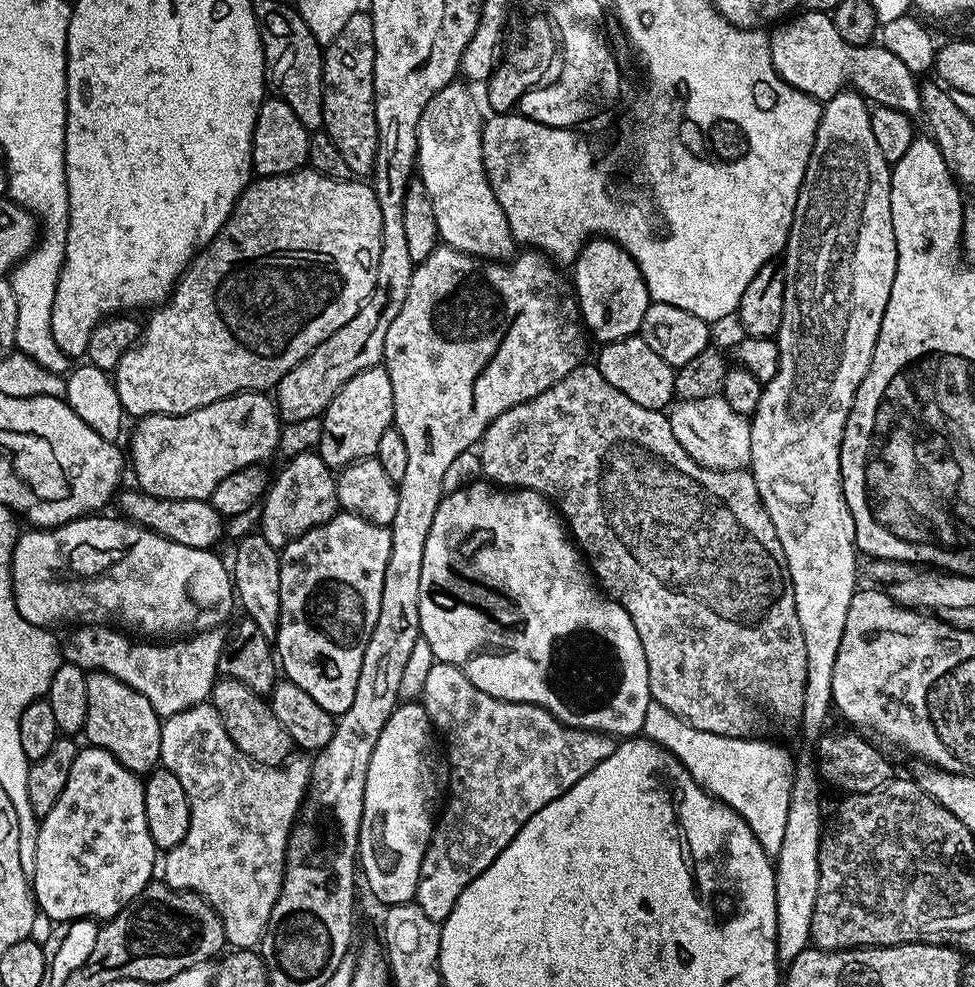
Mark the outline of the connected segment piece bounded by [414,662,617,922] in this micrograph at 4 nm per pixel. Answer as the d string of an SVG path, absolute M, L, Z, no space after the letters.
M437 662L430 666L430 674L426 677L422 703L426 714L430 718L433 729L435 729L439 739L442 741L443 755L444 752L448 755L448 788L446 784L448 801L445 804L443 801L442 811L435 821L432 829L432 837L428 843L428 849L422 858L422 870L418 878L416 899L414 902L420 907L422 914L426 914L431 920L443 922L454 910L454 906L458 902L462 890L466 890L466 886L470 886L470 882L474 882L474 878L481 876L494 862L494 858L498 858L498 854L502 854L502 850L506 850L506 846L510 846L510 842L518 834L518 830L522 830L522 826L528 819L534 814L538 814L538 810L542 810L542 806L554 802L554 798L566 794L566 790L570 790L570 786L574 786L582 778L586 778L586 774L590 774L590 770L594 770L594 766L598 766L598 762L606 762L606 758L610 758L610 754L614 754L617 741L613 737L605 736L603 732L588 732L584 728L566 726L558 718L554 718L554 714L550 714L542 706L494 698L490 694L478 690L478 686L474 686L474 682L470 682L470 678L466 678L466 674L462 674L462 670L458 670L452 664Z

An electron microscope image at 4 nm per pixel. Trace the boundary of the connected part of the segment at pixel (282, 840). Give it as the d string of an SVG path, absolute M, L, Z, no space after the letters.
M211 702L195 704L167 717L161 723L160 733L160 764L182 782L182 790L186 790L190 802L190 830L186 830L186 838L163 853L163 883L204 897L222 918L224 939L233 949L255 949L264 936L270 910L274 910L274 902L280 897L288 858L288 836L308 794L311 763L304 761L305 757L300 754L279 766L256 763L230 740L216 705Z

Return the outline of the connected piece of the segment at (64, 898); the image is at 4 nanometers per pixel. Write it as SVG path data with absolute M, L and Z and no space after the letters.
M84 746L77 751L70 778L58 794L58 802L40 820L34 850L34 874L30 887L36 907L52 922L93 919L107 922L128 905L153 879L152 867L158 864L158 849L146 826L144 780L126 770L118 758L106 750Z

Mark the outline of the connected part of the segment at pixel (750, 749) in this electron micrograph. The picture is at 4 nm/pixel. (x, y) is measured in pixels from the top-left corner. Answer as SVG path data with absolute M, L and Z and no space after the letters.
M651 703L646 710L643 735L674 753L678 762L711 796L728 804L754 830L765 852L776 854L782 846L789 813L794 756L761 738L719 736L691 728L666 706Z

